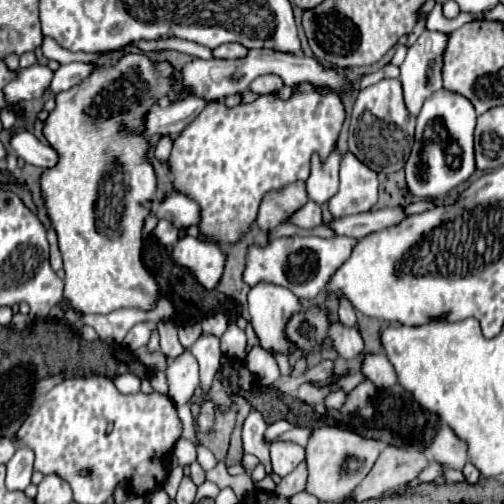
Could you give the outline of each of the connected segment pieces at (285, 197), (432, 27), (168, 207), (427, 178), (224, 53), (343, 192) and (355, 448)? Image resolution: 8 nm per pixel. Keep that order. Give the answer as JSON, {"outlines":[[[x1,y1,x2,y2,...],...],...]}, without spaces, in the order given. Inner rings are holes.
{"outlines":[[[302,181,288,185,276,193,268,193,268,197,264,197,260,205,256,223,262,231,270,231,280,223,288,223,290,217,306,205,306,201,306,185]],[[436,3,433,10,428,14,426,21,426,29,430,31,440,31,450,34,452,31,466,23,466,15,460,13,455,19,447,19,442,11,439,10,442,3],[433,16,439,16,435,18]],[[166,191,162,197,156,197,146,205,151,207,151,214,159,219,171,221,178,229,184,229,190,225,197,226,200,222,200,208,196,207,196,203,188,201,188,197,184,197,182,193]],[[440,89,424,105,416,119,414,147,404,165,406,185,414,197,438,199,448,195,474,173,474,127,476,111,466,97]],[[224,43,218,45,216,49,212,49,212,55,216,59,232,59,232,57,244,57,246,49,240,43]],[[348,153,340,163,340,189,332,197,330,213,336,219,370,211,378,201,378,177]],[[320,427,314,431,306,445,308,461,308,487,306,491,316,495,320,501,338,503,368,475,376,457,380,455,380,443,374,439,364,439,352,431,338,427]]]}

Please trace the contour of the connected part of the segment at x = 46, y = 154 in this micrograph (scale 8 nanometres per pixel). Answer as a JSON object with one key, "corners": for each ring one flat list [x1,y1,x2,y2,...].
{"corners":[[20,129,12,137,12,147,18,153,18,157,22,157,26,163,36,165,40,169,50,169,50,167,54,167,58,163,58,153,50,145,40,143,26,129]]}

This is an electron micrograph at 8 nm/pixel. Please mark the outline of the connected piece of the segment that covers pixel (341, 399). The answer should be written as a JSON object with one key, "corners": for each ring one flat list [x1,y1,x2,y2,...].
{"corners":[[340,389,340,391,334,391,334,393,330,393,328,397,326,397,326,407,328,409,340,409,344,403,346,403,346,399,348,399,348,391,344,391,344,389]]}

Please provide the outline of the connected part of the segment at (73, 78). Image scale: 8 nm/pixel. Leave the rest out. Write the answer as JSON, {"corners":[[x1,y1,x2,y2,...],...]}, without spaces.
{"corners":[[68,63,68,65,60,65,60,69,54,73,50,91,52,93,60,93,60,91,68,91,74,85,82,83,98,65,94,63]]}

